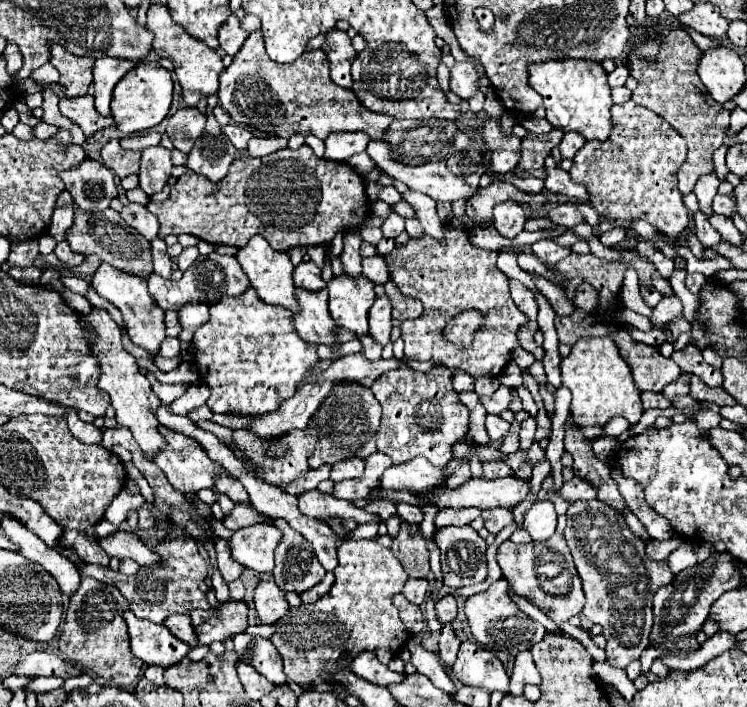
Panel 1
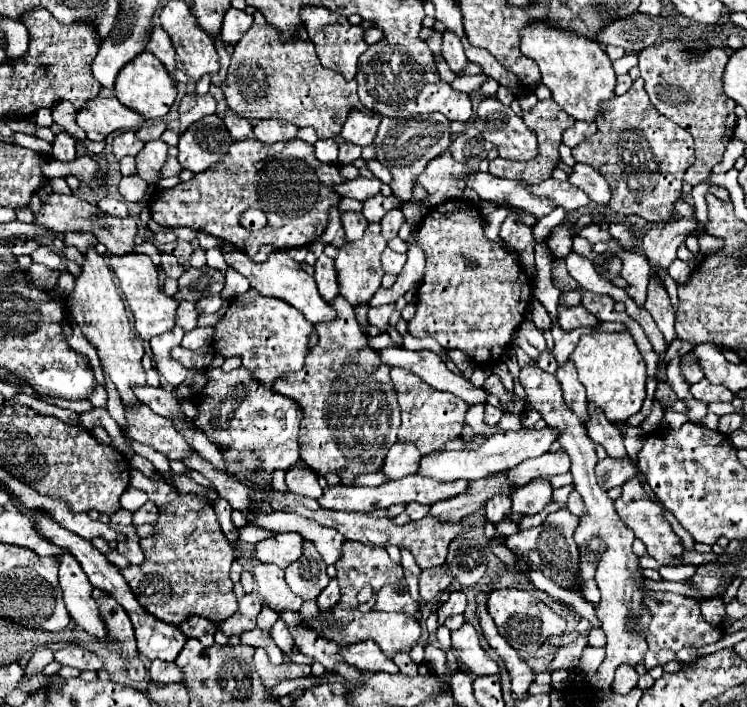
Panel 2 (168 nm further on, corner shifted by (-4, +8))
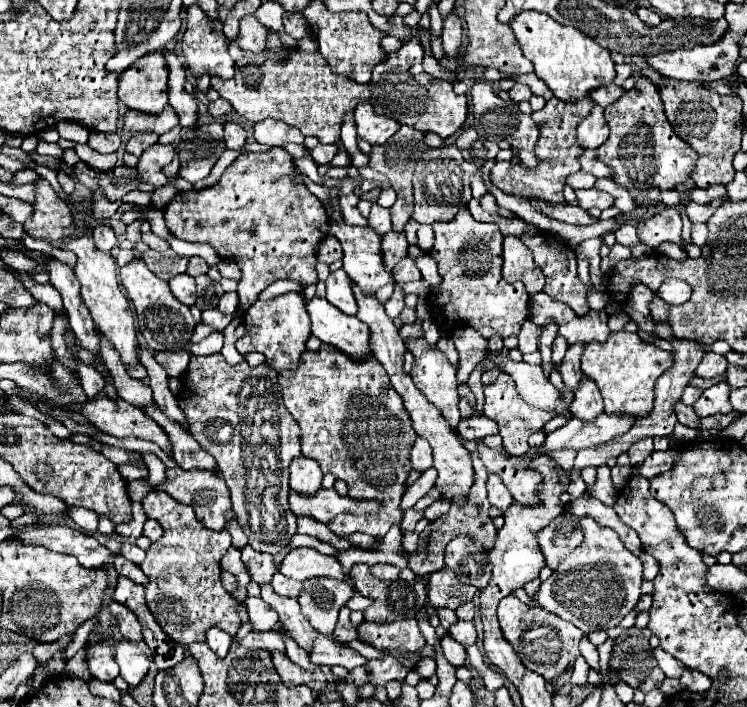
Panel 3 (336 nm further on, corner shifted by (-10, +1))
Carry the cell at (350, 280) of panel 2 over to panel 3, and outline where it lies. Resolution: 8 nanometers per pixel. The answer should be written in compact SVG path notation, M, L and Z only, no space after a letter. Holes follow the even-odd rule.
M331 221L331 231L329 235L337 237L341 247L343 247L343 271L365 291L365 293L375 293L379 287L387 283L395 283L393 275L385 271L383 267L383 255L381 255L381 237L369 229L369 227L351 227L339 221Z

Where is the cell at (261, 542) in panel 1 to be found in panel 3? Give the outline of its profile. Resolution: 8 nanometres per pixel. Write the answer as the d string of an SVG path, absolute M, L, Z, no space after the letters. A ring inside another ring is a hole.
M309 547L293 549L285 557L279 571L285 577L295 579L295 581L307 581L313 577L327 577L327 579L347 581L347 583L351 583L351 587L355 587L355 579L351 577L351 573L343 571L343 567L339 565L339 561L335 557L321 555L319 551L309 549Z

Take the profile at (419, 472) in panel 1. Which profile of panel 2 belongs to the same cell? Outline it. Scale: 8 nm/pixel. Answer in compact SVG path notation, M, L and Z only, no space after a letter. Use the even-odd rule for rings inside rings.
M547 426L543 430L525 430L525 428L521 428L517 432L499 430L493 436L485 438L485 442L477 450L461 450L461 452L435 450L435 452L429 452L429 454L421 456L417 474L429 476L429 478L441 480L441 482L453 482L453 480L459 480L459 478L465 478L465 480L487 478L493 472L513 468L527 458L535 458L535 456L541 456L541 454L549 452L549 446L557 440L557 436L559 436L559 432L553 430L553 428L547 428Z

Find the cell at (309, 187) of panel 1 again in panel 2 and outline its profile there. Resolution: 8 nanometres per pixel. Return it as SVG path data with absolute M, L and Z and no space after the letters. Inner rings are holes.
M245 138L233 142L223 160L209 168L209 172L195 174L189 182L179 182L175 188L157 188L151 194L149 210L151 218L161 226L187 226L197 232L207 232L229 244L235 244L247 256L253 256L261 244L271 244L275 248L299 248L317 240L329 224L329 208L341 200L333 186L343 182L347 180L339 174L339 164L325 164L317 160L315 146L309 142L293 138L285 144L259 144L255 138ZM249 208L259 208L267 214L267 226L263 230L251 232L241 226L239 218Z

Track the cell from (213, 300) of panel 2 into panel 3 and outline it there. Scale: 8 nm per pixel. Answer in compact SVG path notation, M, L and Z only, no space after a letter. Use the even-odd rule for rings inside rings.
M225 293L225 295L221 297L217 309L223 311L223 313L235 313L235 311L237 311L237 305L239 305L237 293Z

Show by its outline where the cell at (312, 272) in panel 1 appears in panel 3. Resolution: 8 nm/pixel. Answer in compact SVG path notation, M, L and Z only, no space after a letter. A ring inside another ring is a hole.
M343 269L333 271L327 279L327 301L347 315L357 315L357 303L351 291L351 283Z

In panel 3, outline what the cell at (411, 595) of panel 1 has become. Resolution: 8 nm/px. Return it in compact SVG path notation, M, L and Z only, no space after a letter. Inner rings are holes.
M447 567L429 575L429 605L433 607L457 609L463 601L471 601L475 591L473 585L463 585Z

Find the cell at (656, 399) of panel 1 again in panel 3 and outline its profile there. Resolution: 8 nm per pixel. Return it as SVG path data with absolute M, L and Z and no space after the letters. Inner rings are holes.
M681 401L675 405L675 413L677 413L677 419L681 425L687 425L687 427L693 427L693 429L699 429L699 423L701 423L701 417L695 415L693 407L687 407L683 405Z

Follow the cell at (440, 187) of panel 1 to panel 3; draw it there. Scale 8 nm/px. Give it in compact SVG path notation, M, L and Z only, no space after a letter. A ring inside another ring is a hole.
M531 201L531 205L533 205L537 211L545 213L547 217L557 219L557 221L563 221L563 223L571 223L571 225L591 225L591 223L597 221L597 219L589 217L589 213L583 211L581 207L573 207L573 205L569 205L569 203L563 203L561 207L559 207L559 205L553 207L553 205L547 205L545 201L543 201L543 203L533 203L533 201Z

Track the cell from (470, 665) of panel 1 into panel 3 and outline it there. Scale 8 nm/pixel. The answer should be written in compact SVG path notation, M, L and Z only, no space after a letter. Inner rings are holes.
M457 621L455 625L449 627L449 635L459 641L463 647L469 647L469 645L475 645L477 641L477 633L475 633L475 627L473 623L467 623L467 621Z

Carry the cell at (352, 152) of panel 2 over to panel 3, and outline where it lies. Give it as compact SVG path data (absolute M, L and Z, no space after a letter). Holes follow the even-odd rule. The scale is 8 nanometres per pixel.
M319 143L315 149L305 149L305 151L315 163L323 165L323 163L329 163L333 159L333 155L337 153L337 145L321 145Z

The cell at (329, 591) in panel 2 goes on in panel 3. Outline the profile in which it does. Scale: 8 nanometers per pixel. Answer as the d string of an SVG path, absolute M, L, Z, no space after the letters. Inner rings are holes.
M343 607L341 609L341 613L339 613L339 621L337 621L337 627L335 627L335 631L333 631L333 637L339 641L339 643L349 643L349 641L353 641L353 639L359 639L359 633L355 631L355 627L351 625L351 621L349 621L349 609L347 607Z

